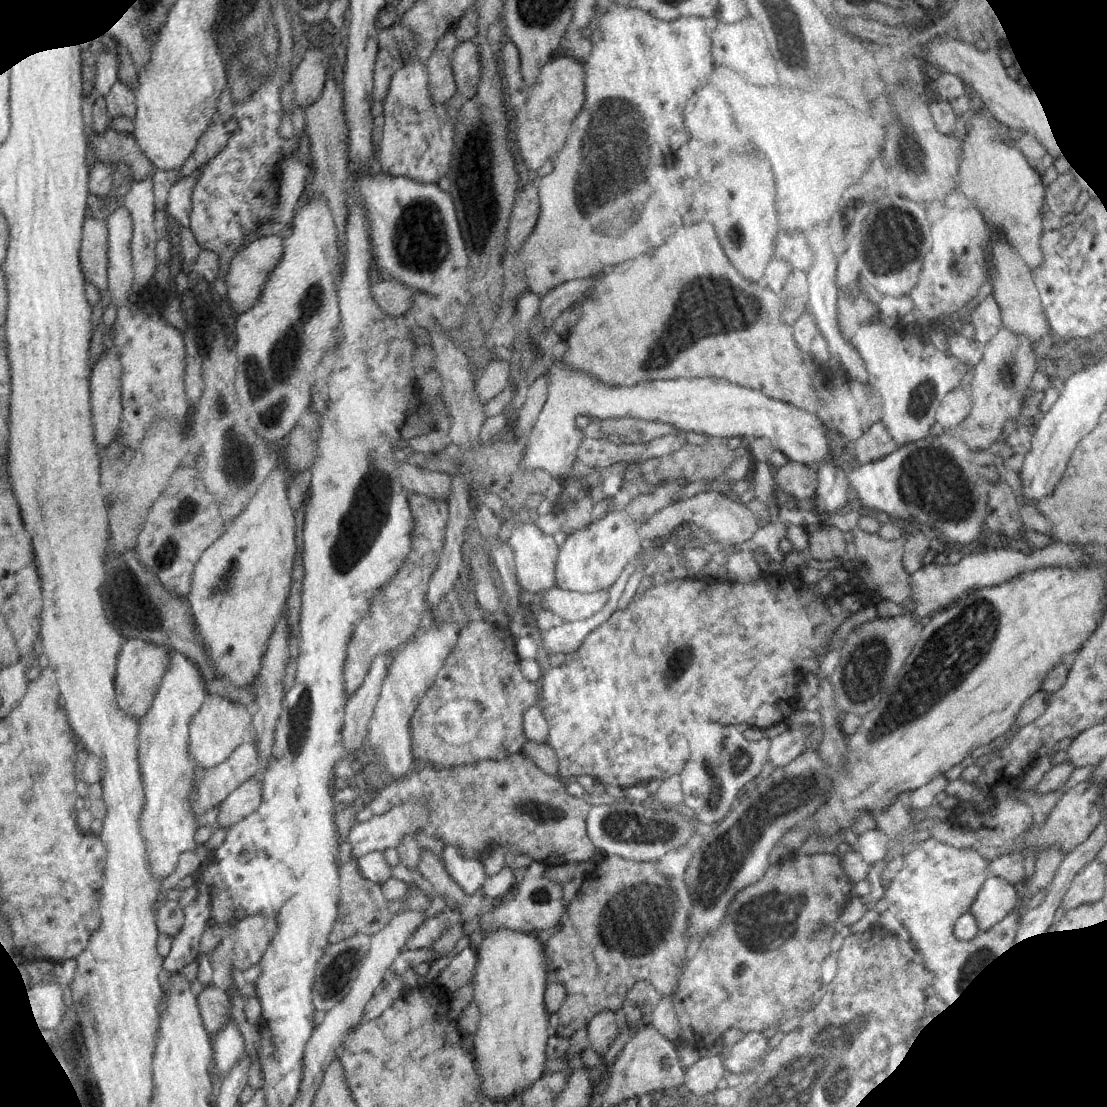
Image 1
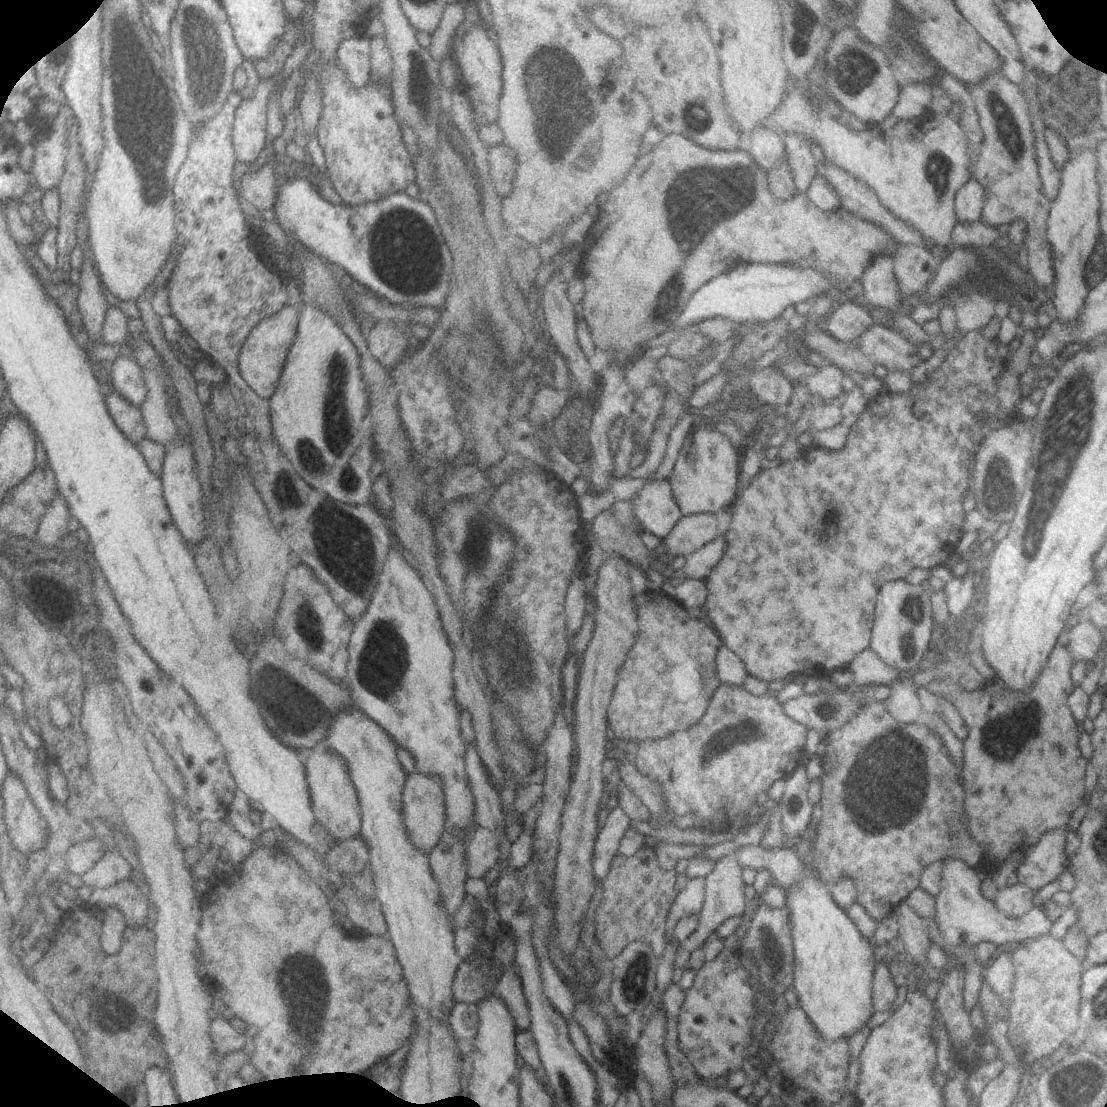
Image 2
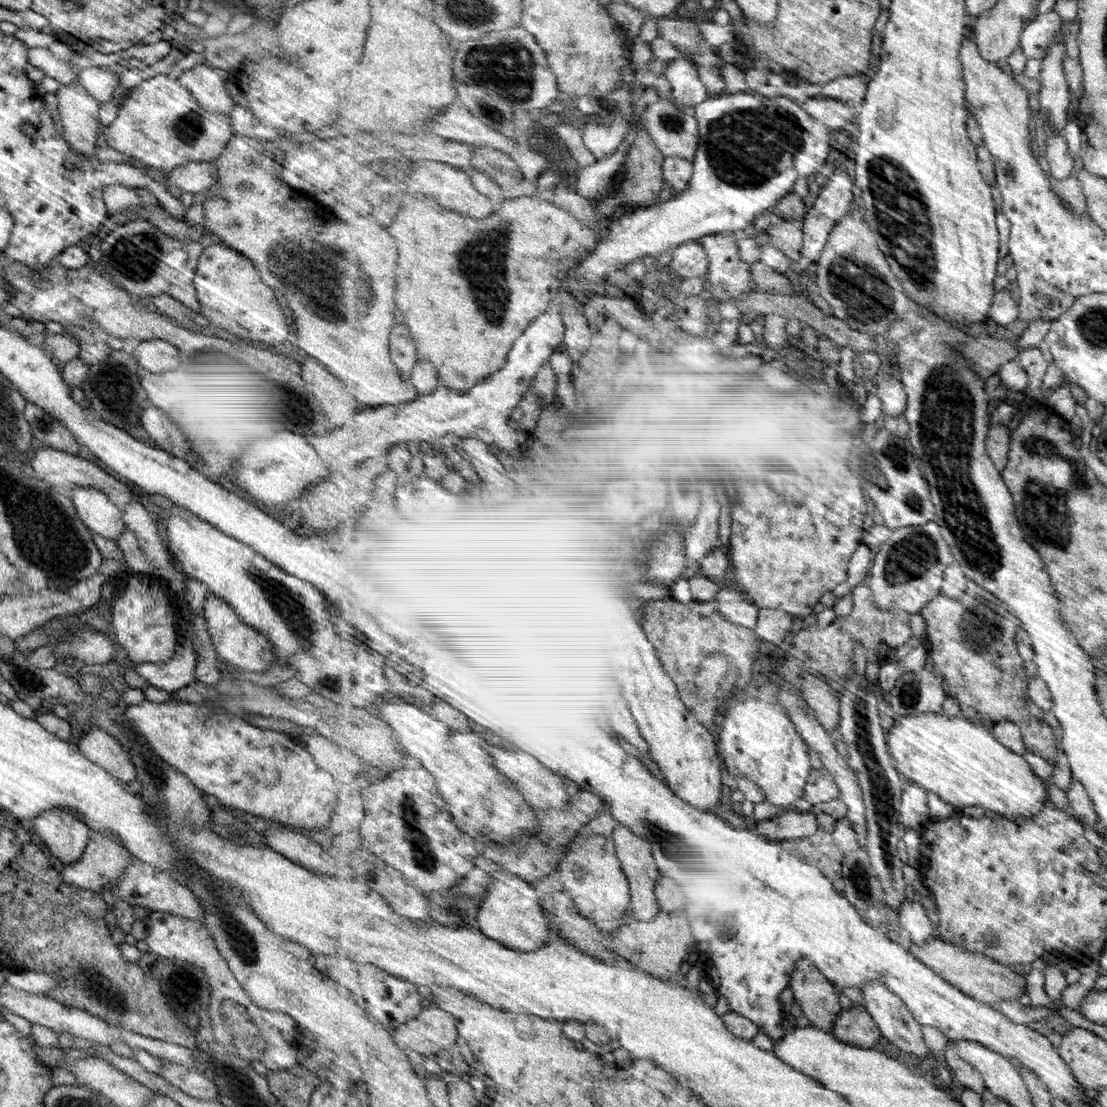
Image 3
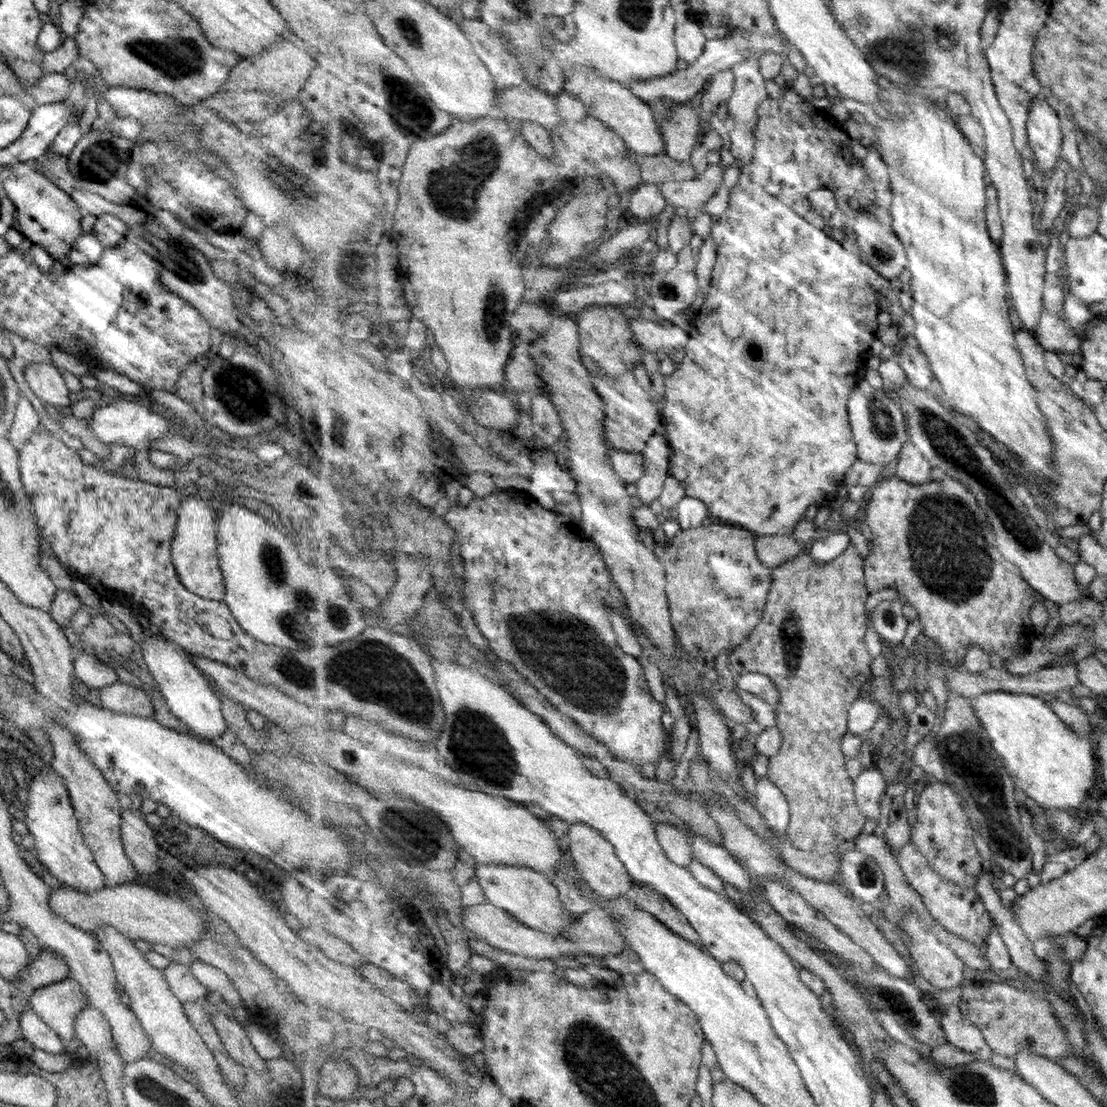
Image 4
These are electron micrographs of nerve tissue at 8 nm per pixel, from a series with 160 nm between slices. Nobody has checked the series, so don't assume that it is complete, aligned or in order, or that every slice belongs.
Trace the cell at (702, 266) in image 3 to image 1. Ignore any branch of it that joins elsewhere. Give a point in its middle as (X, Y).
(799, 483)

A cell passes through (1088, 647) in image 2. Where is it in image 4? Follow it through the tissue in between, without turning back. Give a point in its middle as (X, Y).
(1055, 337)

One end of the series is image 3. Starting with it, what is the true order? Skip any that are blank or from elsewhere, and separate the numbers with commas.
3, 1, 2, 4

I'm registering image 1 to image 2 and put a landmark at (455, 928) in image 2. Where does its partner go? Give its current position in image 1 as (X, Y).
(183, 868)

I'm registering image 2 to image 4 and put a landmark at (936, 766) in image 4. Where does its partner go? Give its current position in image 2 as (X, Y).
(748, 950)

